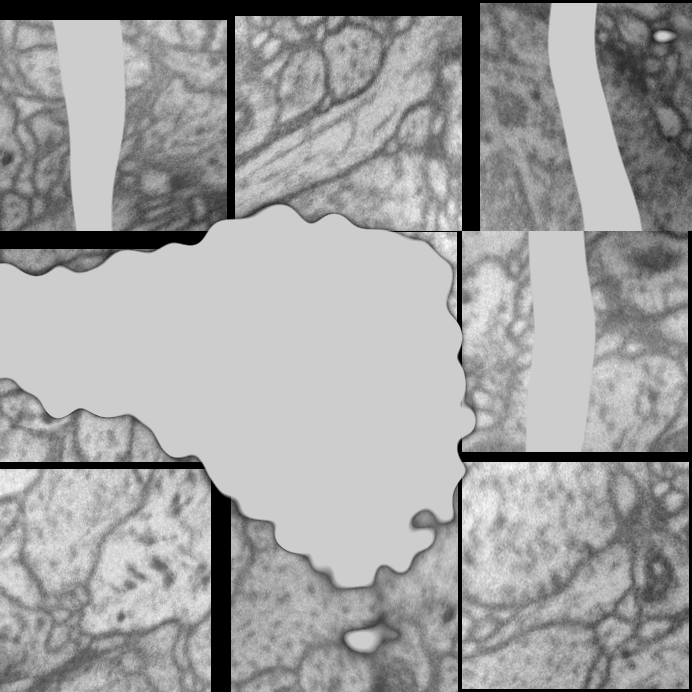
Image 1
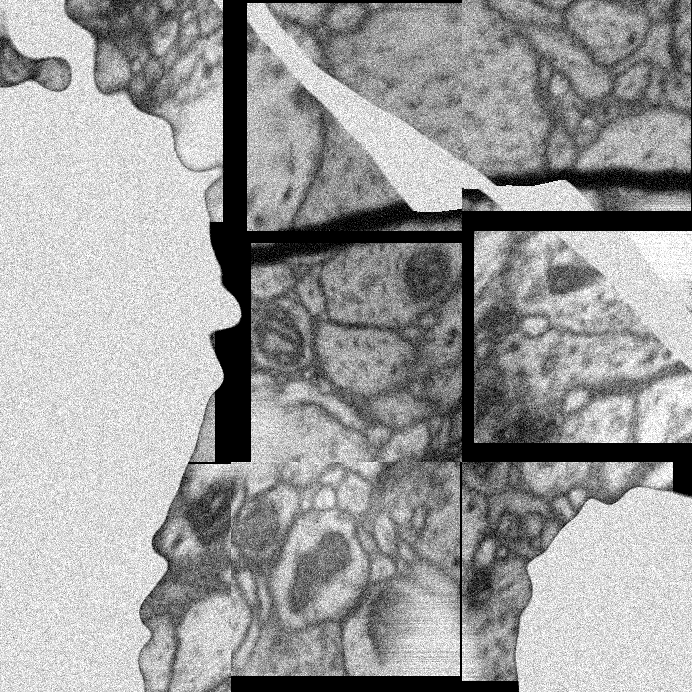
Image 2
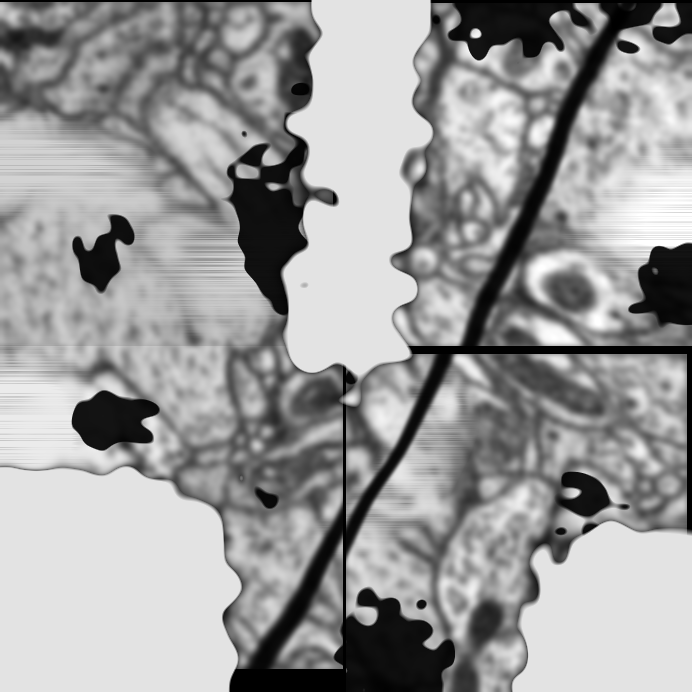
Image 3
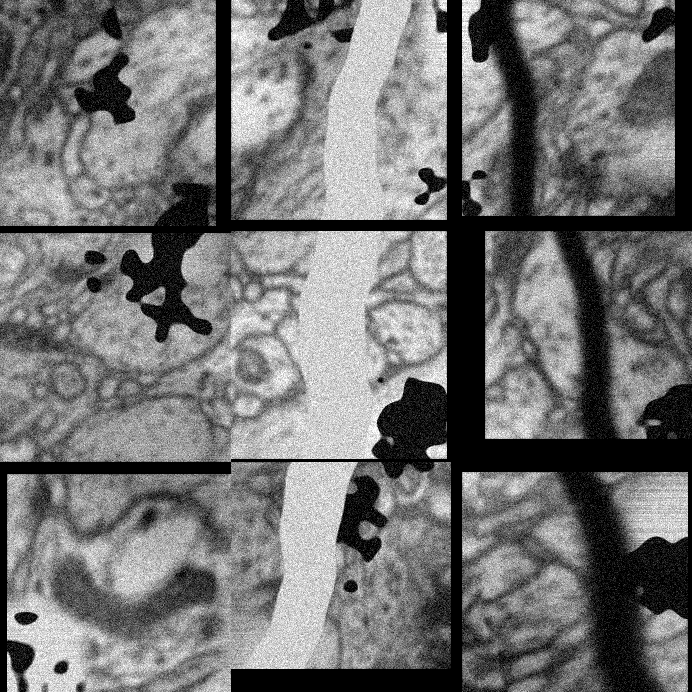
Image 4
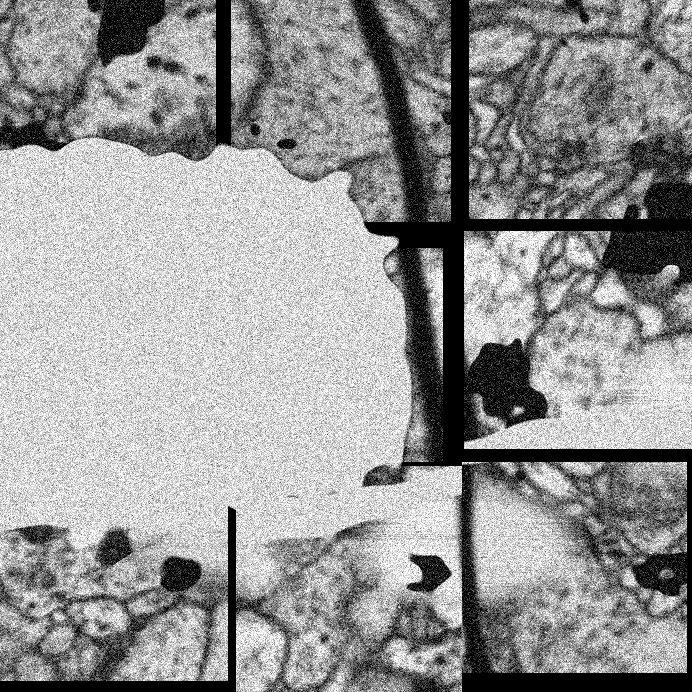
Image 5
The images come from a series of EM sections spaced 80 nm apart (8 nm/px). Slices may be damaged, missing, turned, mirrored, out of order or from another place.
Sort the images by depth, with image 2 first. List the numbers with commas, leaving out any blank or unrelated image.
2, 3, 1, 5, 4

